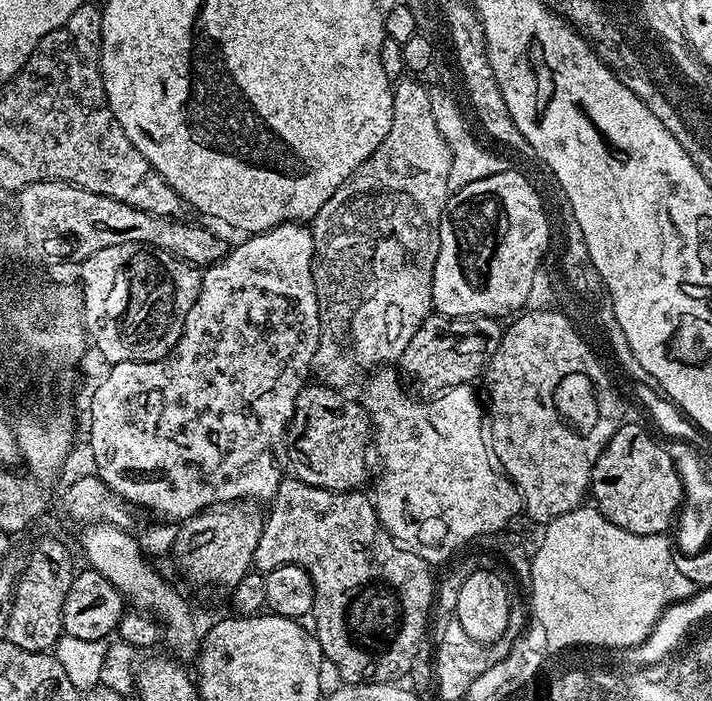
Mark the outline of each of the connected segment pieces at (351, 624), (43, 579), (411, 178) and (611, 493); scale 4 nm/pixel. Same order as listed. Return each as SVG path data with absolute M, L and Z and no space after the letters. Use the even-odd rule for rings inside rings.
M286 478L278 486L275 496L270 501L264 518L264 529L262 538L258 538L258 550L254 550L252 555L252 566L259 573L274 570L281 564L296 564L299 568L304 568L312 579L312 589L314 590L314 602L310 613L311 619L316 619L314 635L316 641L320 643L320 651L324 654L324 659L330 665L340 671L340 680L345 684L371 684L373 682L392 682L397 678L404 678L412 668L412 663L416 660L416 651L420 648L420 643L424 640L424 627L428 624L428 611L432 608L432 588L434 592L434 582L432 586L433 569L421 556L415 556L407 548L396 543L392 536L384 529L382 522L376 513L375 503L371 499L364 497L365 493L360 490L351 492L335 492L326 490L318 486L310 486L306 482L295 478Z
M40 540L28 565L23 565L12 593L12 609L8 619L6 639L14 646L31 652L55 649L64 631L62 606L72 585L74 567L68 548L60 540Z
M397 79L392 90L390 134L386 134L386 138L382 138L382 146L378 146L378 150L374 150L374 154L370 154L370 158L366 158L364 165L333 194L330 202L326 202L326 206L322 206L322 210L318 210L315 220L311 221L310 224L312 229L312 277L314 278L314 290L318 298L318 314L320 315L320 345L312 359L310 372L325 388L348 390L348 387L360 375L363 377L365 373L377 366L388 366L399 361L403 357L410 338L414 338L414 334L418 334L422 322L426 317L433 315L434 312L432 306L434 262L438 258L442 214L450 195L448 179L450 178L450 166L452 165L452 151L446 142L446 138L438 130L438 122L434 118L434 110L432 109L432 92L429 89L424 89L416 81L419 79L406 79Z
M621 423L620 429L610 438L602 450L598 462L594 462L590 496L595 507L614 526L622 526L630 534L643 536L663 536L673 527L684 499L684 483L680 481L680 470L677 461L643 428L640 424Z

